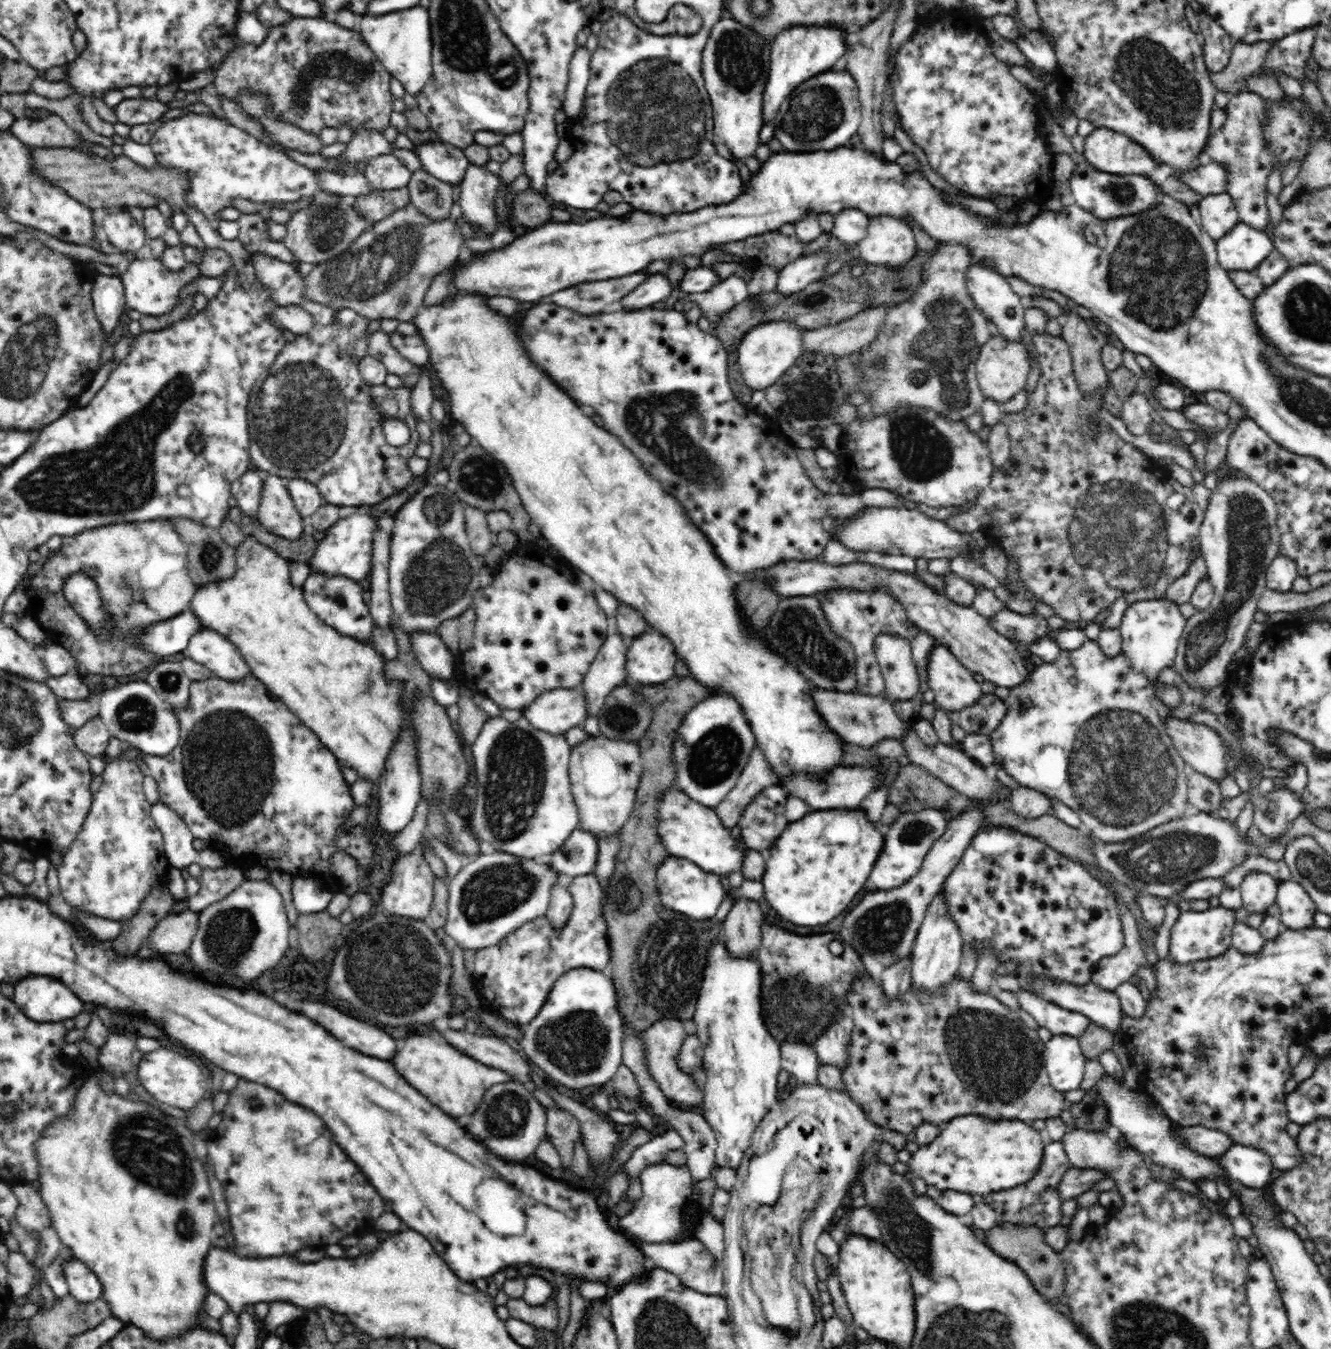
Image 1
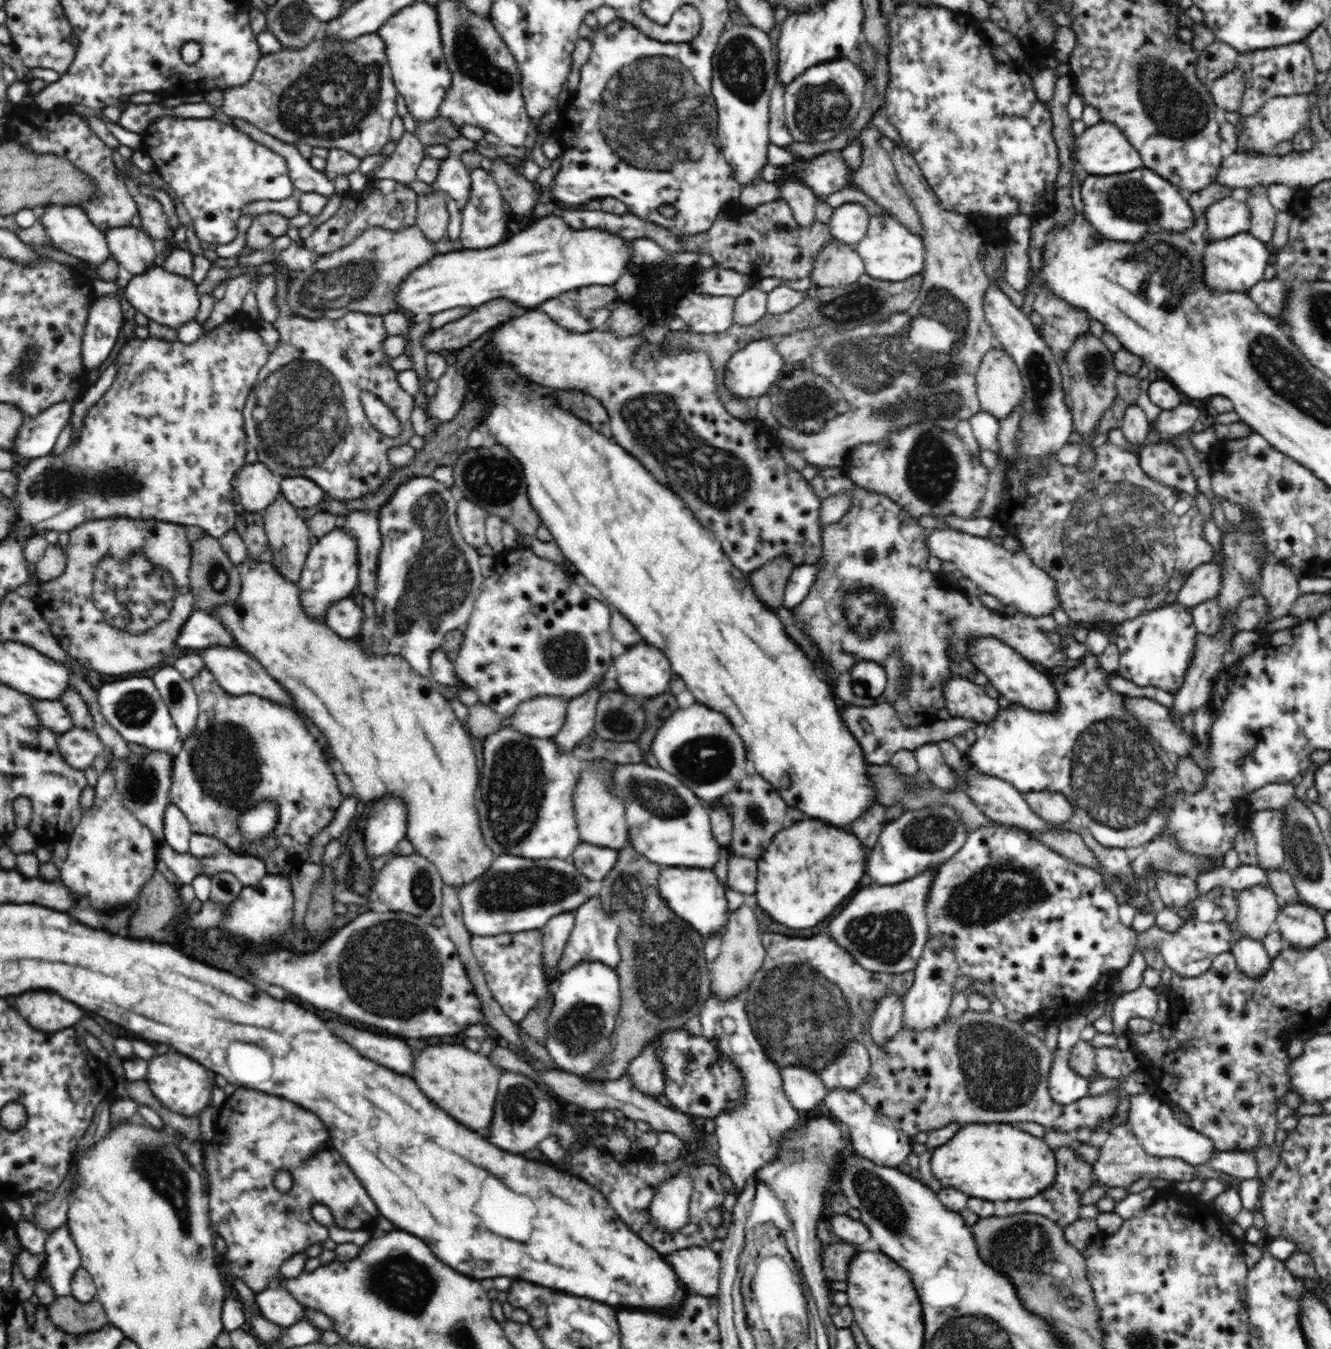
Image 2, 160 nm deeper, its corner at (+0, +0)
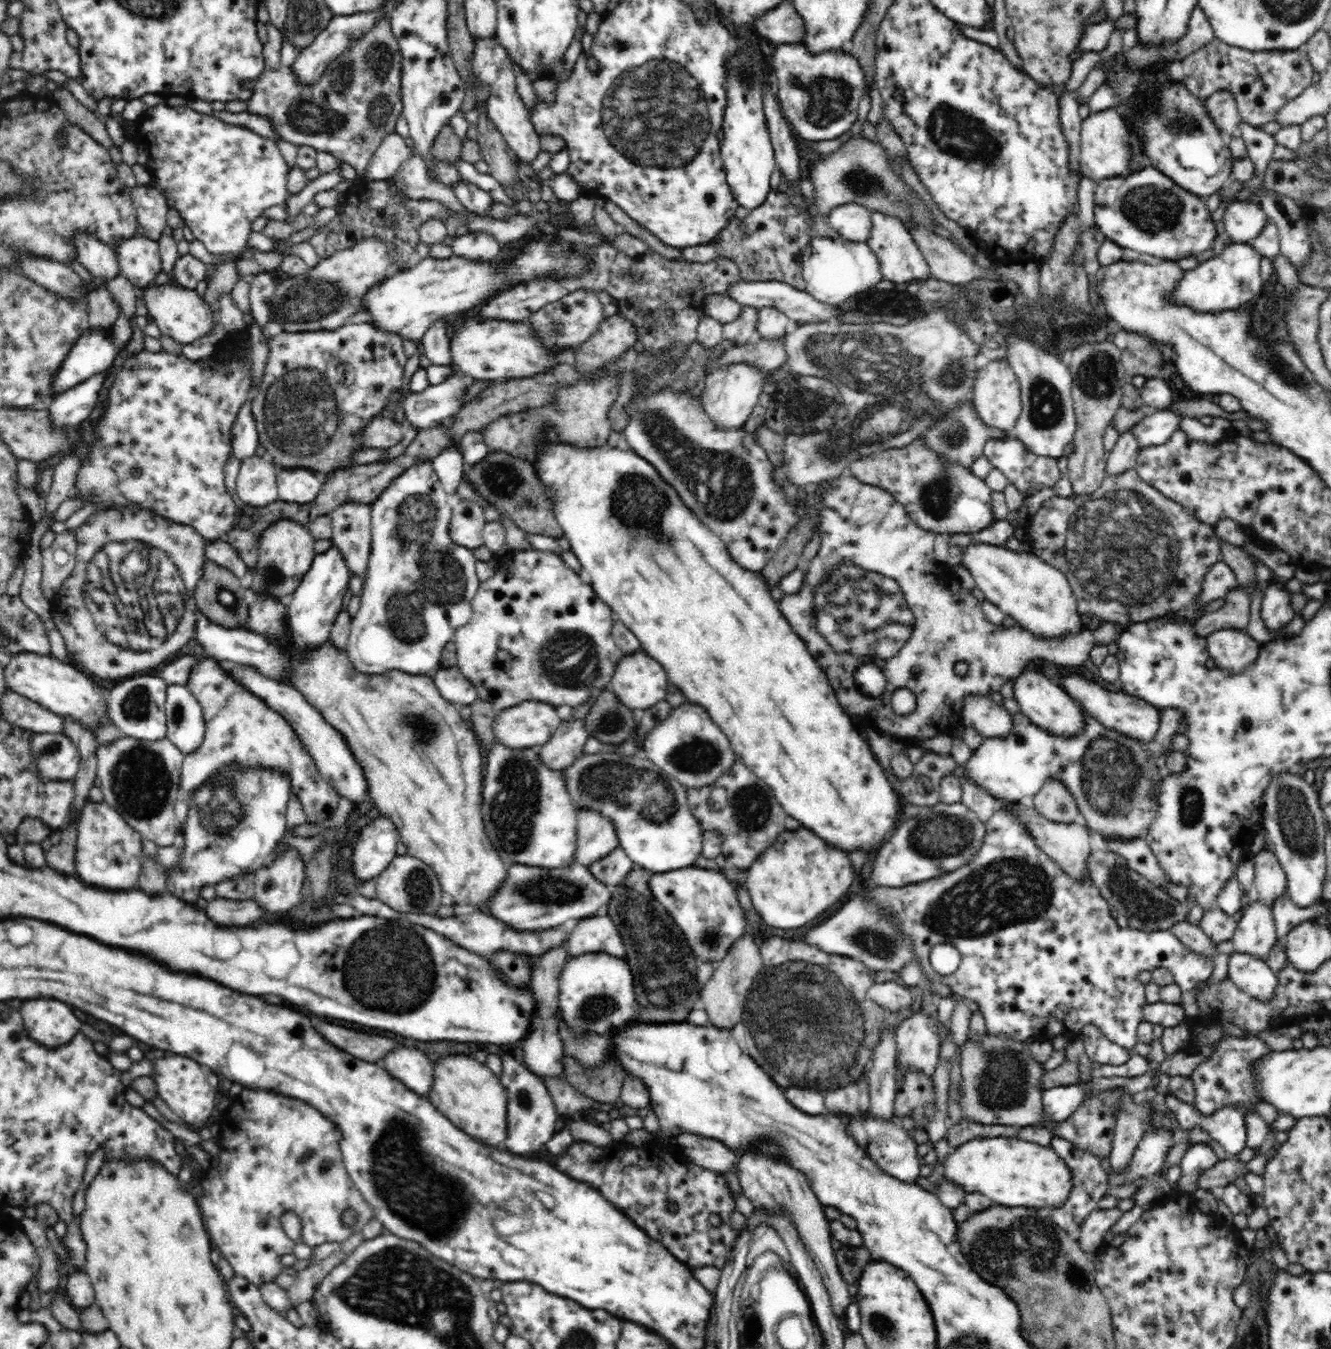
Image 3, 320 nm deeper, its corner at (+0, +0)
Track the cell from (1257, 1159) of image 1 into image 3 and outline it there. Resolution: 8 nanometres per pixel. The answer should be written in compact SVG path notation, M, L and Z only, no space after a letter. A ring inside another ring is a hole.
M1206 1143L1192 1144L1184 1153L1181 1163L1181 1177L1176 1188L1184 1193L1194 1193L1197 1190L1196 1178L1212 1168L1218 1161L1218 1157Z

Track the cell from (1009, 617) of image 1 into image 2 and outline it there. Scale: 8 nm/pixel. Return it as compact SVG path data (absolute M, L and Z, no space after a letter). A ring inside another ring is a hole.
M835 467L835 468L826 468L820 469L812 480L810 480L810 484L813 486L815 494L818 496L820 501L824 501L827 497L833 496L833 494L840 494L840 492L845 492L848 494L848 497L852 499L852 508L844 514L844 517L840 519L840 522L834 522L834 524L830 524L830 526L824 526L822 529L822 554L819 556L817 562L820 560L824 560L826 558L826 562L824 564L817 564L817 566L824 566L824 568L835 568L837 576L832 576L826 583L822 584L820 581L815 581L813 584L808 585L809 593L806 595L806 598L793 607L793 613L795 614L795 618L797 620L801 620L802 624L804 624L804 630L806 630L806 634L810 636L810 640L814 642L814 646L818 648L819 658L821 658L821 662L825 664L825 666L829 666L829 668L833 668L833 672L837 674L837 679L833 684L833 692L836 696L837 700L841 704L846 704L849 706L874 706L874 704L888 701L892 702L895 706L896 713L900 718L900 723L902 723L906 727L918 727L918 726L929 726L937 721L939 718L937 716L938 709L944 708L944 697L942 697L942 684L946 682L946 678L952 678L954 674L959 674L962 678L968 678L972 680L972 676L980 671L977 668L974 668L974 663L970 661L970 657L966 655L966 648L970 646L970 642L974 640L974 638L986 638L986 637L994 637L1002 642L1005 642L1008 646L1012 647L1018 654L1021 654L1026 660L1031 662L1039 662L1044 667L1054 668L1055 666L1062 666L1064 664L1064 660L1066 660L1066 654L1064 654L1064 642L1063 642L1063 630L1058 623L1054 620L1052 615L1050 616L1026 616L1022 612L1017 612L1015 615L1011 617L1002 613L998 613L993 611L991 608L984 606L982 601L979 600L978 597L974 596L964 596L964 594L960 594L960 592L948 592L946 588L942 588L942 584L940 584L940 580L938 580L938 576L936 574L930 572L928 569L928 558L930 558L930 551L926 549L926 529L920 525L916 525L913 522L913 518L910 517L907 512L900 507L894 500L886 497L883 494L870 491L865 491L862 487L852 483L850 478L847 476L846 472L843 468ZM1050 632L1058 632L1061 634L1061 643L1058 645L1054 645L1048 634ZM948 644L953 646L955 653L957 656L961 657L958 661L952 661L948 657L948 653L946 653L946 648L948 648ZM862 661L872 661L876 662L882 667L884 667L884 671L886 671L886 688L884 688L884 692L880 694L880 697L876 697L874 700L860 698L856 696L852 691L852 679L850 676L850 671L854 665L857 665Z

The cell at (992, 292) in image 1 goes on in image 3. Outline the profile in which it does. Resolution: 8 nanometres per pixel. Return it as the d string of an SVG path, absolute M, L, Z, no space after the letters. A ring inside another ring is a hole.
M1019 332L1010 334L1006 341L1009 342L1007 346L1007 362L1019 379L1022 403L1021 414L1018 416L1016 426L1011 430L1010 435L1019 440L1024 446L1025 453L1058 459L1062 457L1064 448L1073 442L1077 431L1077 420L1071 395L1073 389L1072 375L1064 361L1060 361L1056 355L1044 350L1037 342L1024 338Z

